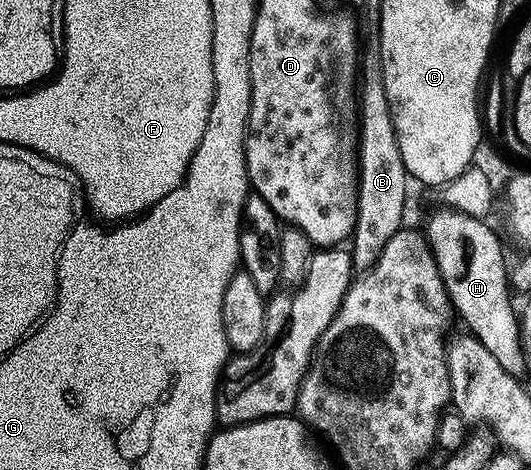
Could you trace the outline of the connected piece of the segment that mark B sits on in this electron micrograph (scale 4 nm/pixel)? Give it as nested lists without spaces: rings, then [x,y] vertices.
[[[376,46],[364,48],[359,59],[359,71],[363,78],[359,83],[359,95],[361,91],[361,140],[357,143],[357,155],[355,151],[355,182],[357,185],[357,216],[351,236],[351,254],[353,256],[354,272],[364,273],[373,268],[375,261],[379,261],[379,253],[383,253],[383,245],[395,237],[397,231],[402,230],[405,219],[405,198],[409,195],[409,183],[411,176],[403,165],[403,153],[399,153],[399,141],[397,130],[393,124],[393,114],[389,108],[389,98],[385,92],[385,82],[380,77],[381,65],[379,51]]]

